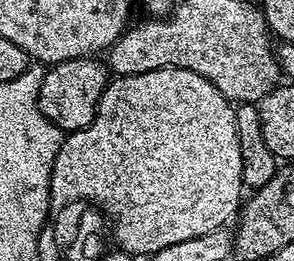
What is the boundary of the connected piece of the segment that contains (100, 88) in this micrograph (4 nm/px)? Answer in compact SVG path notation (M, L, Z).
M85 57L53 63L41 74L36 107L61 132L80 131L96 116L100 98L110 82L110 72L99 58Z

